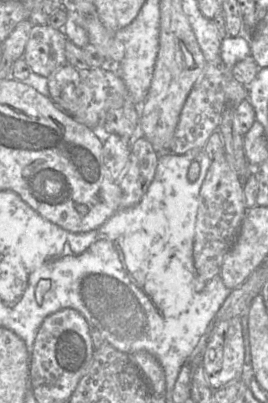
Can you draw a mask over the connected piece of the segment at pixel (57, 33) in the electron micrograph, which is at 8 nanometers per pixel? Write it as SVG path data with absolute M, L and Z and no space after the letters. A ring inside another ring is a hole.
M33 25L26 43L23 58L36 76L48 78L67 63L63 29L51 25Z

